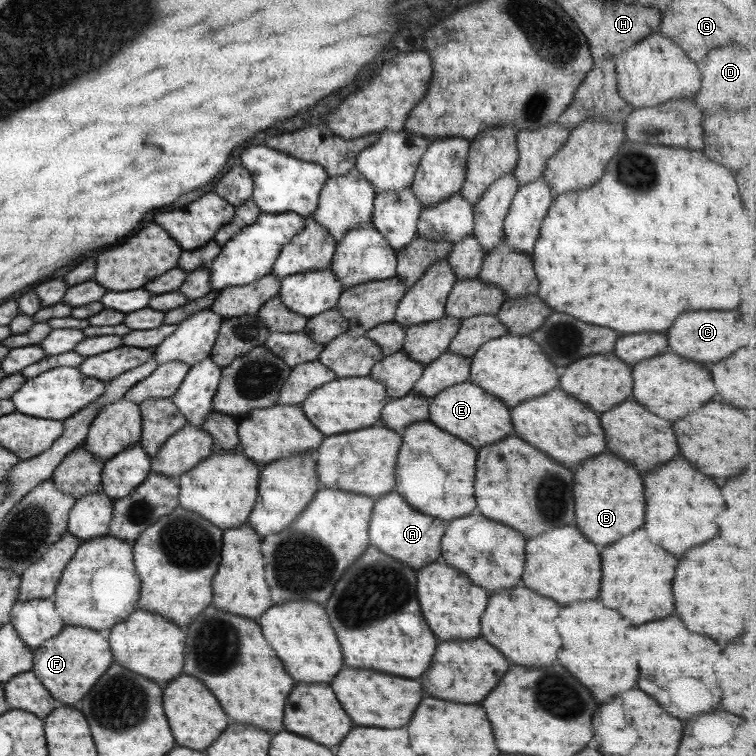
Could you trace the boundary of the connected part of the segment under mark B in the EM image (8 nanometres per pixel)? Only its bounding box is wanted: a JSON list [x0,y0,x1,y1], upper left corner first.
[573,454,643,546]

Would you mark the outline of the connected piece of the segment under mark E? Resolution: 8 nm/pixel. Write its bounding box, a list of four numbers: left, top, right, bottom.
[428,381,511,446]

